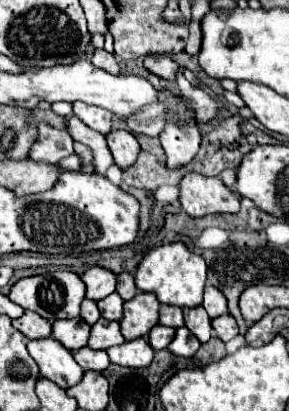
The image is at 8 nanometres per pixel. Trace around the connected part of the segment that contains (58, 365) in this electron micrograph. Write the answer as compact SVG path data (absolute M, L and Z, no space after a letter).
M40 338L28 342L28 352L40 366L40 374L60 388L70 388L80 382L82 368L74 362L72 352L68 352L56 338Z

